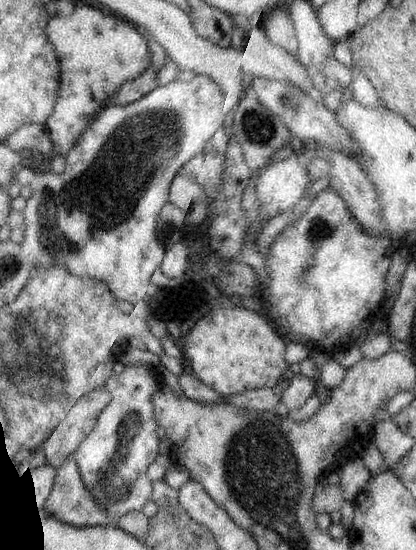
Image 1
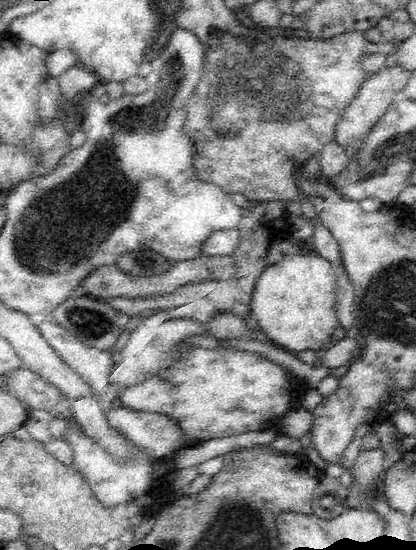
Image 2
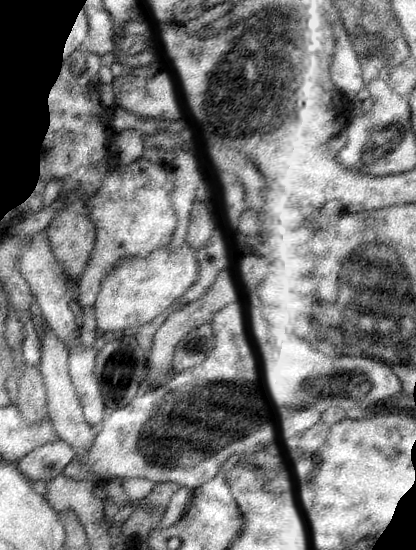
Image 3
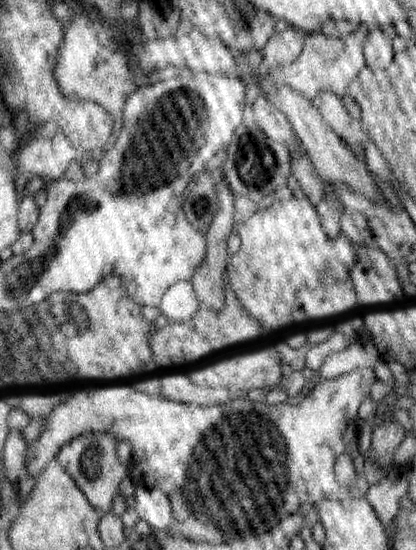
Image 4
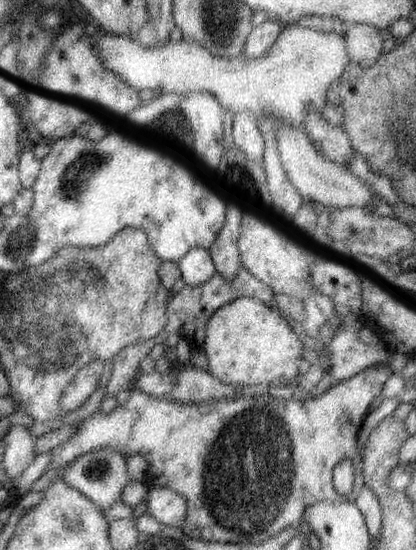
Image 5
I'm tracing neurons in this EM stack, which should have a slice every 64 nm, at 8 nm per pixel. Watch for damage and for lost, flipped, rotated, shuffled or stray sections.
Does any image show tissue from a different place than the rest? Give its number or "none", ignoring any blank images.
none

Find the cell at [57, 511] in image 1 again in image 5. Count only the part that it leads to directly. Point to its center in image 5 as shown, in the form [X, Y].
[52, 538]

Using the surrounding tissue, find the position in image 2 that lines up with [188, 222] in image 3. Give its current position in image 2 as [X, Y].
[241, 347]

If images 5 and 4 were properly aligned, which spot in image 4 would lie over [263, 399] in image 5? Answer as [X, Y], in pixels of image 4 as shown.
[248, 404]

